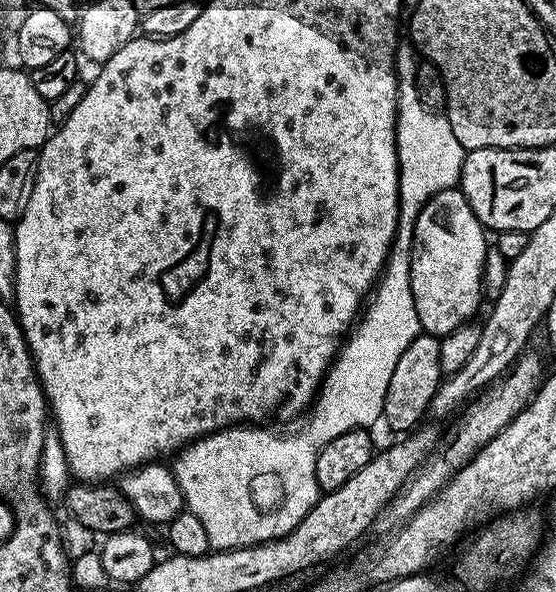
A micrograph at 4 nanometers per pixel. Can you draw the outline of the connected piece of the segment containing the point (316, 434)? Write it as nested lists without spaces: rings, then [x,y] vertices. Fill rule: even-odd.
[[[400,40],[395,55],[395,76],[399,78],[399,92],[402,94],[399,103],[399,122],[397,125],[397,140],[399,142],[399,222],[397,223],[397,231],[395,232],[395,238],[393,239],[391,250],[387,256],[387,263],[383,266],[383,272],[379,274],[379,279],[375,283],[375,288],[370,294],[369,300],[362,306],[361,316],[356,320],[350,332],[348,332],[339,352],[335,354],[335,360],[331,362],[331,368],[327,370],[327,376],[323,378],[323,384],[319,386],[319,391],[315,395],[313,408],[306,414],[306,417],[308,416],[307,422],[305,422],[300,429],[293,430],[292,433],[278,433],[275,429],[263,429],[267,427],[256,427],[251,423],[230,425],[227,429],[219,429],[216,433],[209,433],[207,436],[199,438],[198,441],[184,445],[174,458],[174,461],[176,461],[175,465],[173,464],[173,472],[177,483],[181,487],[181,495],[183,496],[183,504],[186,512],[197,515],[197,519],[201,519],[201,523],[205,523],[205,531],[209,534],[209,543],[211,544],[212,550],[240,549],[246,545],[260,545],[266,541],[276,541],[277,538],[284,537],[286,533],[293,531],[293,527],[297,527],[297,523],[301,523],[301,519],[305,519],[305,515],[309,515],[309,511],[318,503],[321,496],[321,490],[317,483],[317,471],[315,470],[317,455],[326,445],[333,443],[333,439],[337,439],[337,435],[345,435],[345,431],[353,431],[354,429],[367,429],[371,427],[371,424],[373,424],[375,420],[378,422],[380,418],[382,418],[383,408],[385,407],[385,391],[389,391],[389,379],[393,379],[393,371],[397,368],[397,359],[401,359],[401,355],[405,355],[405,347],[409,347],[409,343],[413,343],[413,339],[417,339],[420,335],[421,330],[419,328],[419,320],[417,319],[417,303],[413,303],[413,283],[411,282],[411,268],[413,267],[413,227],[417,223],[417,215],[421,215],[425,203],[429,203],[429,199],[433,199],[433,195],[458,186],[459,176],[463,170],[465,151],[461,147],[461,142],[457,140],[457,135],[451,133],[451,128],[446,119],[441,119],[440,114],[436,112],[436,110],[426,109],[424,105],[419,104],[419,100],[415,94],[418,66],[419,61],[417,60],[417,50],[415,46],[411,44],[410,40]]]

